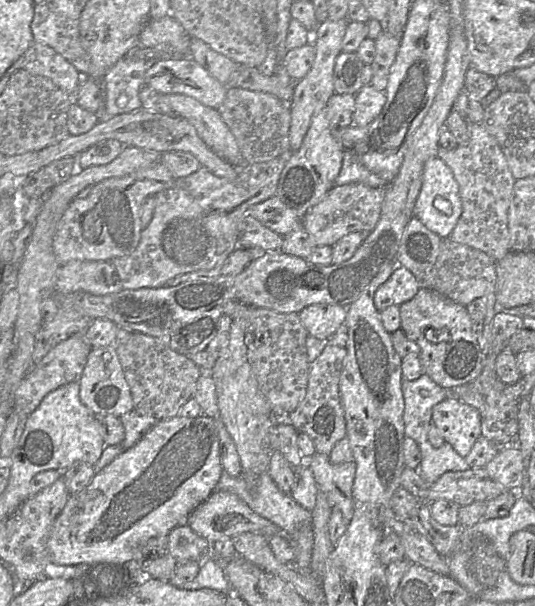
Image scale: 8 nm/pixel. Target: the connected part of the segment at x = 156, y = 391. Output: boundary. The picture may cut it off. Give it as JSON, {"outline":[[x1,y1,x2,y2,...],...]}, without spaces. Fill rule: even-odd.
{"outline":[[117,332,115,349,131,390,133,409,140,415,151,416,156,420,176,417,180,408,193,397,201,369,186,355,175,352,155,337,139,332,131,332,128,337,121,337,119,341]]}

